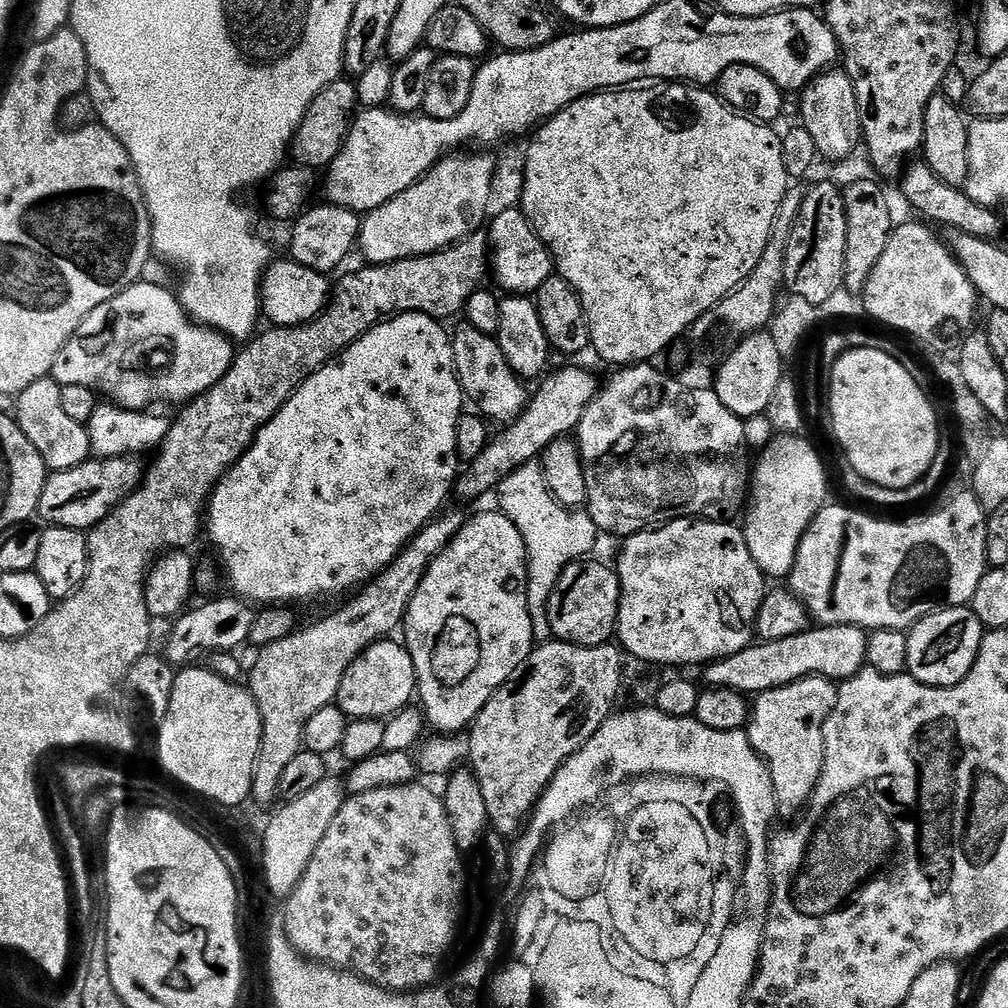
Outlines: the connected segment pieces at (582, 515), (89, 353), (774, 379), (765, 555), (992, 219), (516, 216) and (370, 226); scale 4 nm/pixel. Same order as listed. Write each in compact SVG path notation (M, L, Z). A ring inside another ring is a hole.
M533 462L518 466L501 482L498 489L500 496L499 511L504 513L514 526L518 526L518 534L522 534L522 542L526 542L528 551L528 609L532 619L532 629L536 640L547 641L552 636L548 621L548 603L550 594L562 570L575 560L585 559L588 552L596 544L598 529L591 516L584 510L564 508L550 494L548 483L544 477L543 463Z
M137 282L86 317L58 354L50 376L62 386L88 387L119 407L148 410L153 407L151 404L160 404L163 400L175 406L187 404L213 388L228 373L233 359L233 341L223 332L196 323L184 311L175 291Z
M767 331L748 336L739 346L720 361L716 372L714 391L722 406L741 420L746 421L754 415L765 414L780 379L786 374L785 361L774 346L774 338Z
M777 435L759 453L750 478L742 527L744 537L765 577L785 579L792 572L797 546L828 496L828 476L811 444L801 435Z
M923 162L911 164L909 163L903 169L902 175L899 177L899 179L901 178L900 192L904 195L905 202L920 215L917 217L923 218L933 225L942 224L942 228L946 230L950 228L966 230L966 234L974 234L974 238L993 242L1001 239L999 236L1004 224L1000 221L1001 213L999 211L986 206L978 206L978 202L974 202L967 191L961 190L957 185L942 182L942 178L938 178L934 174L934 170L930 170L928 164Z
M519 207L516 208L504 208L501 210L500 213L497 214L496 217L493 215L491 217L490 223L487 225L486 231L488 233L488 262L490 265L490 276L491 279L496 279L498 283L501 284L502 287L505 288L505 293L514 295L514 296L527 296L531 297L537 290L540 289L542 286L542 282L546 282L546 278L550 278L554 274L554 261L550 253L548 253L548 248L545 246L545 244L542 242L542 238L536 231L534 230L534 226L531 222L529 222L526 217L524 217L523 211Z
M464 154L445 156L417 184L410 186L410 190L363 217L358 252L365 256L368 264L389 264L411 256L440 252L485 223L489 215L488 203L492 200L496 160L492 156L460 155Z

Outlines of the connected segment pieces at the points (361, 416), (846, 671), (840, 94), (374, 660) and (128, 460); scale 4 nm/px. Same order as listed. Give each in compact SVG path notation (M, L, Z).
M402 312L374 325L346 351L341 352L329 364L323 364L314 373L316 384L312 384L312 392L316 392L316 408L320 408L320 412L308 412L308 416L320 416L320 420L308 420L308 424L320 424L320 440L316 440L316 444L308 440L308 448L320 448L320 484L328 484L328 488L340 488L336 496L380 496L380 500L300 500L300 448L304 448L304 440L300 440L300 396L297 394L292 395L280 407L278 414L274 414L271 422L246 449L244 457L222 477L206 505L206 536L208 532L209 542L220 551L224 572L232 583L231 591L237 597L256 606L297 606L296 604L308 604L311 600L320 600L323 596L340 596L348 591L351 593L379 576L399 556L413 536L422 531L445 507L444 499L453 495L458 479L456 427L465 411L466 397L460 389L460 379L456 376L452 337L449 329L444 329L440 324L443 323L435 316Z
M853 624L816 626L790 638L748 645L738 654L713 661L705 665L704 678L709 687L732 689L744 696L757 696L804 676L824 676L833 682L843 682L865 667L867 641L868 632Z
M833 66L826 72L820 72L799 93L800 120L806 130L810 130L810 138L814 138L814 146L821 157L828 160L844 160L856 147L861 147L862 133L860 130L860 111L858 98L854 94L854 82L848 77L843 67Z
M385 638L370 645L346 670L334 703L354 720L383 720L395 716L413 703L418 692L414 662L407 647L395 639Z
M114 456L111 458L89 458L84 464L74 466L70 470L52 472L49 475L46 486L42 486L42 498L38 509L39 519L44 519L45 525L54 528L73 528L76 532L90 530L102 518L106 518L133 492L142 476L142 464L140 468L139 459L132 456Z

